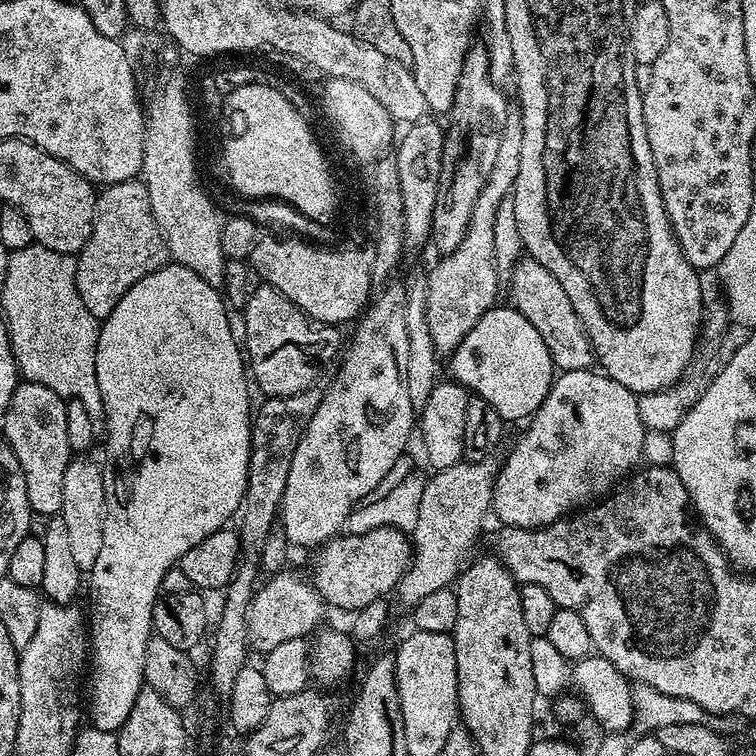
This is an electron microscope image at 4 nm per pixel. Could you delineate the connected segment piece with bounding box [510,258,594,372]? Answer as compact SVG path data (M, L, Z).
M521 258L512 265L510 269L512 275L512 300L511 307L517 308L542 334L542 340L546 342L546 348L550 350L552 363L560 372L569 372L570 370L586 370L592 368L594 364L594 353L592 343L574 310L574 305L570 303L570 298L566 290L562 290L558 278L542 266L542 262L531 258Z

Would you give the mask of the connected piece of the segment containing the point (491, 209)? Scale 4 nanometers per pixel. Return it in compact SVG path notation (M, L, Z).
M509 111L506 126L502 130L502 142L498 142L498 154L494 161L494 170L478 202L474 202L474 214L462 242L453 252L441 255L440 261L427 273L426 323L430 326L430 335L436 351L450 354L474 330L474 326L497 303L496 295L500 292L500 275L494 250L494 214L498 206L511 193L512 185L518 178L518 162L522 162L522 122L519 111Z

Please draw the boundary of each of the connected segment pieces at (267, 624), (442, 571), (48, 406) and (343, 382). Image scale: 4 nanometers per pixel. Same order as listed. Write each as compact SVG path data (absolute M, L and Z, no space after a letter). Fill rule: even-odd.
M292 570L275 573L269 584L261 583L250 602L248 611L248 642L253 653L263 654L274 650L290 638L307 637L320 625L326 605L311 579L295 576Z
M483 460L477 464L461 462L433 471L424 482L422 490L422 503L418 505L418 526L410 533L414 547L412 565L402 574L400 581L396 583L394 596L397 596L407 606L414 606L426 598L426 594L434 594L434 590L442 590L449 587L459 577L465 567L464 555L472 548L484 519L490 516L492 507L492 487L496 481L497 465L492 460Z
M17 383L10 406L2 417L2 435L14 450L26 478L26 498L37 517L51 518L62 510L62 481L66 466L74 459L70 438L66 438L66 401L41 384Z
M400 286L388 288L378 296L359 317L355 325L356 337L349 348L347 345L332 385L324 388L322 402L318 410L314 410L314 418L310 418L298 442L298 450L294 450L290 478L286 478L286 494L280 504L284 540L289 545L301 544L312 550L337 535L347 525L348 515L353 508L367 501L368 495L383 482L386 474L390 474L390 466L394 466L394 462L405 455L407 448L404 447L408 439L411 436L413 439L414 411L407 390L407 355L410 349L406 334L405 289Z

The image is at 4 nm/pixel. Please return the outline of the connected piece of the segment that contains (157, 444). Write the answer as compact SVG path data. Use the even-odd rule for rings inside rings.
M169 262L164 267L154 270L154 274L146 274L146 278L142 278L138 282L134 282L134 286L130 286L130 290L126 290L126 294L122 294L122 302L118 302L118 306L114 306L114 310L100 324L100 337L96 343L96 377L98 378L98 390L102 390L102 406L106 410L106 422L108 430L106 433L106 441L108 440L108 464L106 463L106 471L104 473L104 485L106 486L106 518L102 526L102 550L98 554L98 562L94 562L90 579L92 579L92 616L90 612L90 680L92 676L92 697L86 700L86 716L90 719L91 727L98 730L106 730L107 732L119 733L120 727L126 722L126 718L130 718L130 710L134 710L134 702L138 698L140 689L145 687L144 667L146 666L146 654L148 653L148 644L154 635L152 626L152 611L156 605L158 597L162 592L162 578L171 568L177 567L182 558L182 554L186 554L186 550L191 550L193 546L198 546L198 542L202 542L202 538L210 538L210 534L214 534L219 528L225 527L229 523L228 519L235 517L240 511L240 504L244 501L244 491L246 490L246 478L248 477L248 463L250 462L250 454L252 453L252 418L254 415L254 403L248 397L248 384L250 388L250 376L246 371L246 356L242 351L241 345L238 343L238 336L232 333L232 324L228 321L229 309L226 307L226 301L219 291L206 283L202 278L198 278L198 274L194 274L194 270L190 270L186 266L175 262Z

